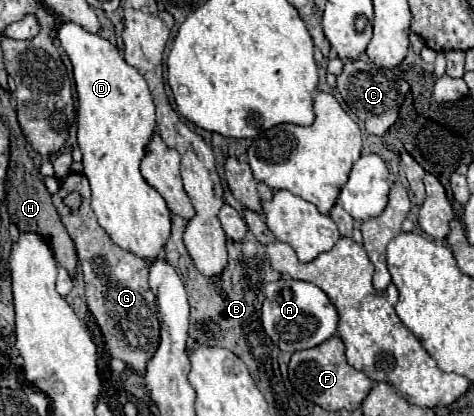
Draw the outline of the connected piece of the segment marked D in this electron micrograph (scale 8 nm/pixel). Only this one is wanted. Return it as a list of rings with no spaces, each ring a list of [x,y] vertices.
[[[66,22],[58,30],[60,44],[68,54],[72,68],[74,68],[74,82],[78,92],[78,146],[82,150],[82,164],[84,176],[90,182],[92,190],[92,210],[98,218],[98,224],[108,232],[112,242],[122,250],[128,250],[148,262],[154,262],[162,248],[166,246],[170,232],[172,232],[172,214],[164,202],[164,198],[144,182],[140,174],[140,162],[148,152],[148,142],[156,130],[156,116],[154,116],[154,102],[148,90],[144,76],[124,62],[118,54],[116,46],[104,40],[98,34],[90,34],[78,24]]]

